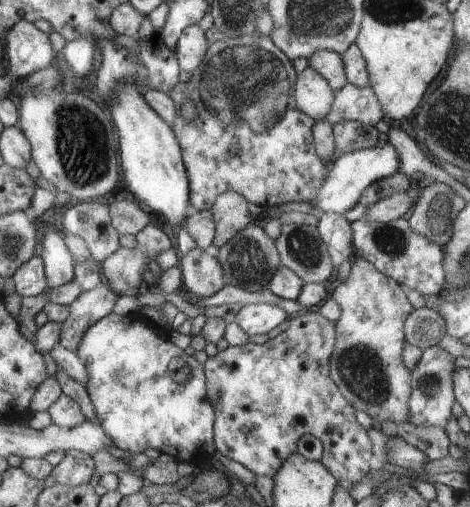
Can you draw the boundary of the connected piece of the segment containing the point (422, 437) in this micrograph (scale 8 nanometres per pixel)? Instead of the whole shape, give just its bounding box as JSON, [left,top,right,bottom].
[380,421,449,460]

